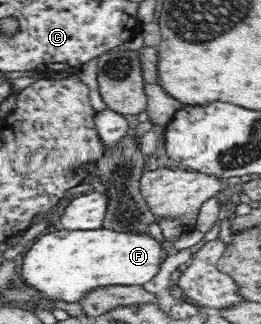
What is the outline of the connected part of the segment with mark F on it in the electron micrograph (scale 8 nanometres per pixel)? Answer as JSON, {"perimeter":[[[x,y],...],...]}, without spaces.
{"perimeter":[[[111,229],[56,230],[35,239],[22,257],[22,281],[47,299],[79,304],[97,288],[143,285],[160,269],[162,247],[151,235],[123,233]]]}

